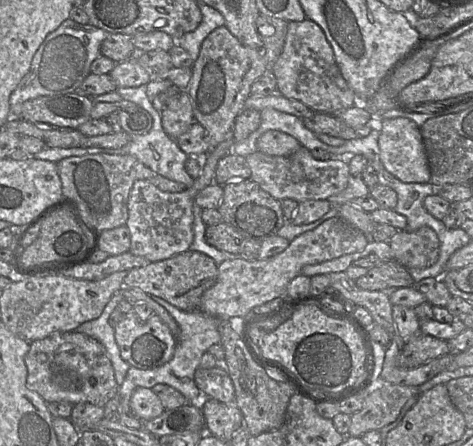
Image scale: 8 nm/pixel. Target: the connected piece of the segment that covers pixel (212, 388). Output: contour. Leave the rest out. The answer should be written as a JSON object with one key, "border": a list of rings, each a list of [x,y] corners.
{"border":[[[223,364],[212,368],[198,367],[194,374],[194,381],[203,397],[234,404],[234,386]]]}

